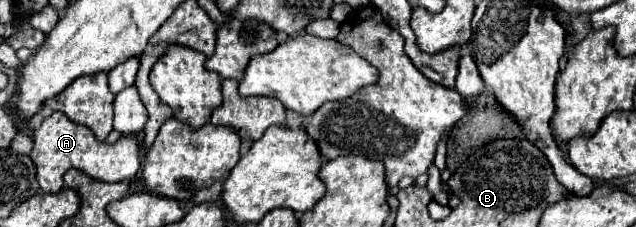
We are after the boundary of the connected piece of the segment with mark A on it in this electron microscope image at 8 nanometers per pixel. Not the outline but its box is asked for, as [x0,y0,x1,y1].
[30,111,140,193]

